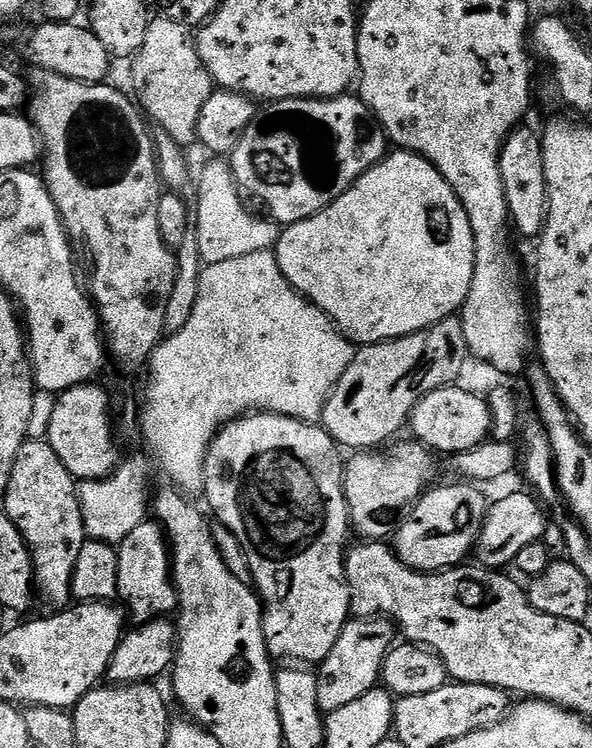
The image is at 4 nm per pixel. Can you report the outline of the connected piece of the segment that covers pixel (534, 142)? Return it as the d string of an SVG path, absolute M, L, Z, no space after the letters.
M518 126L508 135L500 151L500 173L502 186L508 203L511 223L524 236L539 237L544 230L544 219L548 216L548 187L542 162L541 133L532 128Z

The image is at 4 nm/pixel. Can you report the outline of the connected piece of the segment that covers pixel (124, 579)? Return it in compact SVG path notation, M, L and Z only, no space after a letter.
M145 522L134 526L134 530L130 530L130 534L126 534L124 541L116 548L116 553L118 554L116 594L119 603L123 605L131 619L133 616L136 622L159 620L177 611L170 545L159 523Z

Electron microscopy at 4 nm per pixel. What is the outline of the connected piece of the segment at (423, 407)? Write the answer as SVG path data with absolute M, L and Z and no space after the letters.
M461 386L439 388L414 406L410 429L417 441L433 453L455 454L462 450L474 450L474 446L484 443L490 436L490 410L483 395L475 396Z

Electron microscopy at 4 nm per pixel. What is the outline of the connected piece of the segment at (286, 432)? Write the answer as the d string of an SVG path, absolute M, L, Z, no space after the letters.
M258 412L241 416L239 420L224 425L220 433L212 439L212 445L208 447L206 462L204 463L204 490L203 499L208 499L212 507L215 519L225 524L242 542L242 550L246 550L246 558L250 558L250 570L252 571L252 583L254 591L260 598L262 615L264 617L264 637L268 647L269 656L280 662L299 662L304 666L319 666L334 650L334 642L338 642L338 634L342 634L344 625L350 619L352 612L352 599L348 593L348 580L344 576L344 561L346 559L346 547L344 543L350 536L350 521L348 518L348 503L344 497L344 470L346 467L345 457L340 457L341 445L336 443L327 430L319 423L307 424L294 418L279 416L273 412Z

